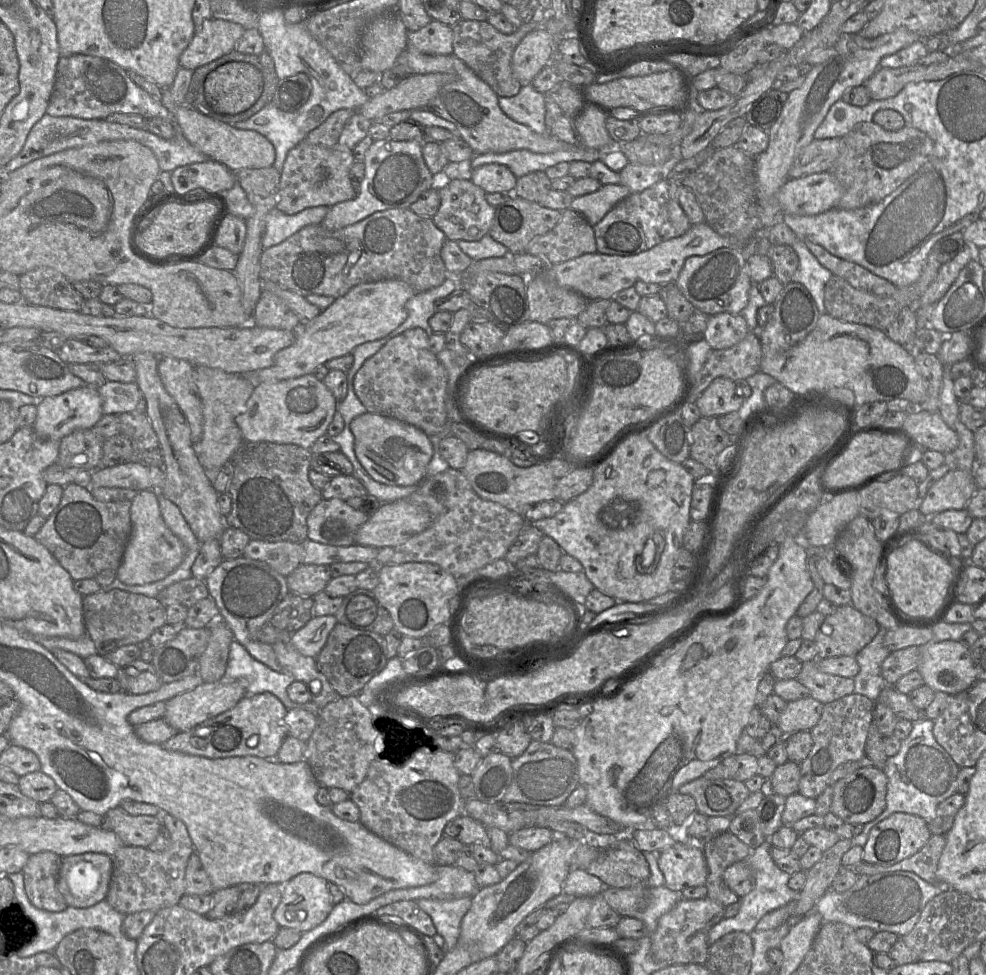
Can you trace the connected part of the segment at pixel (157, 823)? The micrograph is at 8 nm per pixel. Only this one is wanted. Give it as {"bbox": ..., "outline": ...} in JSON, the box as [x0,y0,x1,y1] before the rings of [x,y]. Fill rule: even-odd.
{"bbox":[106,807,162,847],"outline":[[[121,807],[106,814],[113,830],[126,846],[148,847],[158,836],[162,826],[160,816],[130,815]]]}

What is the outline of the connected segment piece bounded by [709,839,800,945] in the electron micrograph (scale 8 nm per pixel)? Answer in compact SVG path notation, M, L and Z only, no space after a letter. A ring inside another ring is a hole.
M765 839L758 848L751 851L747 861L754 874L754 887L748 894L740 898L740 909L736 916L732 918L724 917L719 923L711 928L709 931L710 945L725 934L733 931L742 931L749 934L755 930L757 923L765 914L786 906L793 900L799 900L800 893L792 890L788 886L791 875L779 869L775 864L771 856L771 848L770 839Z

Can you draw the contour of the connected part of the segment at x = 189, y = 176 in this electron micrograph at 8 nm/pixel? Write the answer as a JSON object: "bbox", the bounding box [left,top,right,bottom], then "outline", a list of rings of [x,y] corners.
{"bbox":[171,159,237,193],"outline":[[[212,159],[176,168],[171,172],[171,180],[178,193],[225,192],[237,183],[233,171]]]}

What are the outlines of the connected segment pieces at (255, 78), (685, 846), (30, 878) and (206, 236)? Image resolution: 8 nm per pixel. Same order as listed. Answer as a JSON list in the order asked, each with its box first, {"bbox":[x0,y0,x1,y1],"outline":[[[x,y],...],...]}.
[{"bbox":[204,61,263,115],"outline":[[[230,61],[212,70],[204,86],[207,103],[218,114],[234,115],[250,108],[263,90],[261,71],[248,62]]]},{"bbox":[658,843,708,893],"outline":[[[677,843],[659,853],[658,866],[663,873],[665,886],[681,893],[688,887],[705,886],[708,868],[700,844]]]},{"bbox":[22,851,67,912],"outline":[[[50,851],[29,856],[22,869],[24,889],[30,902],[38,909],[59,912],[67,908],[57,881],[63,857]]]},{"bbox":[138,202,223,258],"outline":[[[170,202],[160,208],[148,221],[138,239],[139,246],[156,258],[166,258],[178,253],[190,253],[209,243],[223,209],[212,202],[180,204]]]}]

